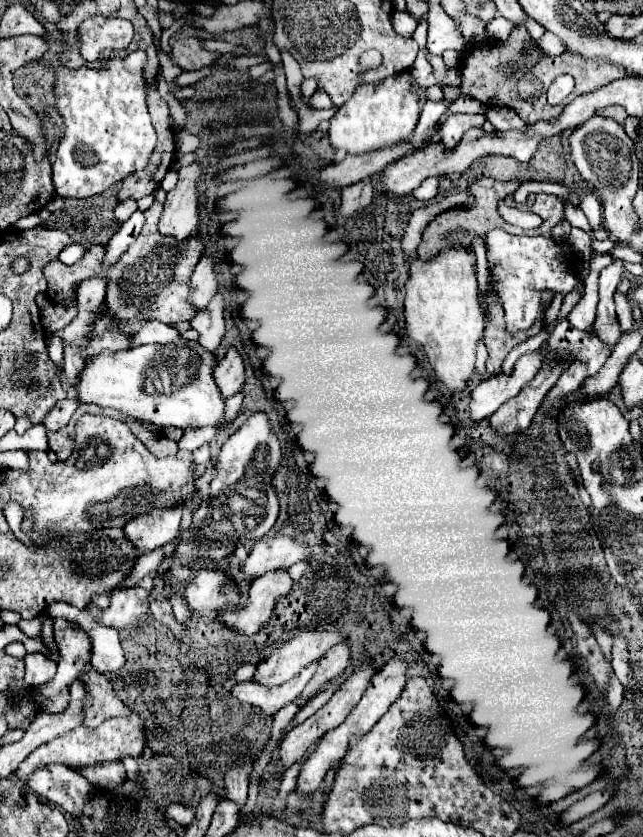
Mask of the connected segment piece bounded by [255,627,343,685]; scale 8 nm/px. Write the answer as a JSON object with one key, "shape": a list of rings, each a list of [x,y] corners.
{"shape":[[[317,627],[315,631],[301,629],[259,663],[255,679],[263,685],[281,685],[279,679],[287,679],[287,675],[291,679],[305,665],[321,659],[325,651],[341,639],[343,635],[339,635],[339,631],[327,631],[327,627]]]}

